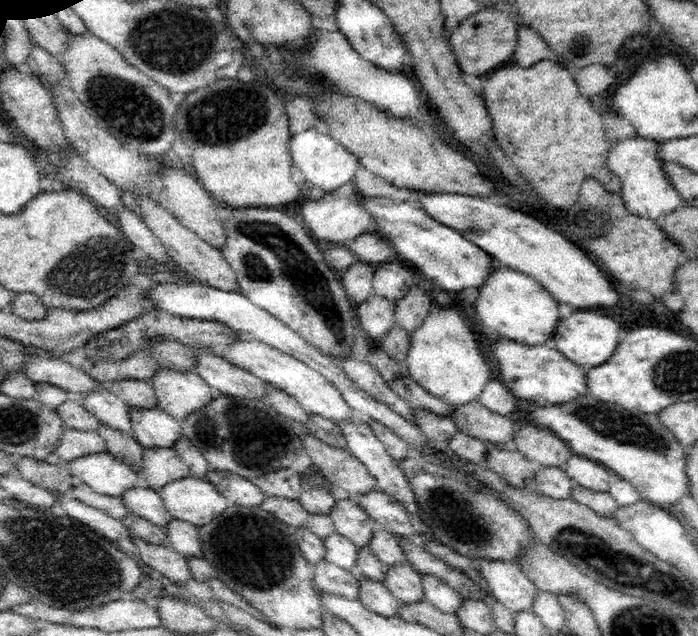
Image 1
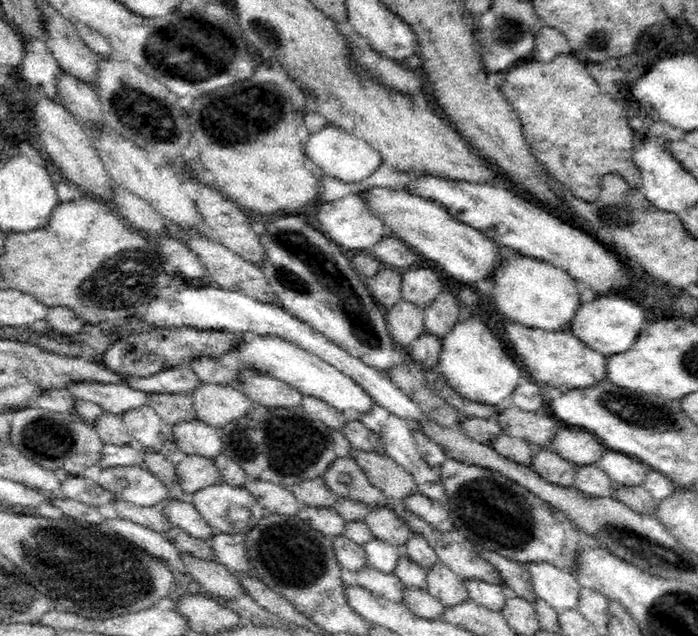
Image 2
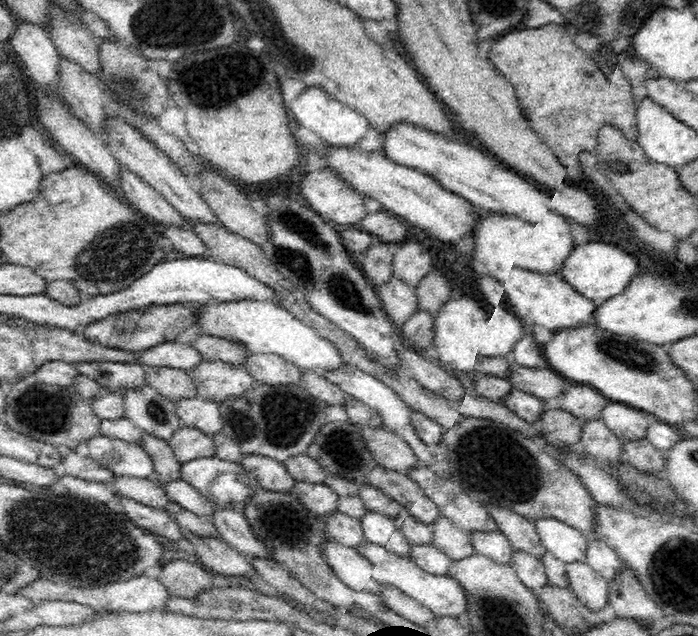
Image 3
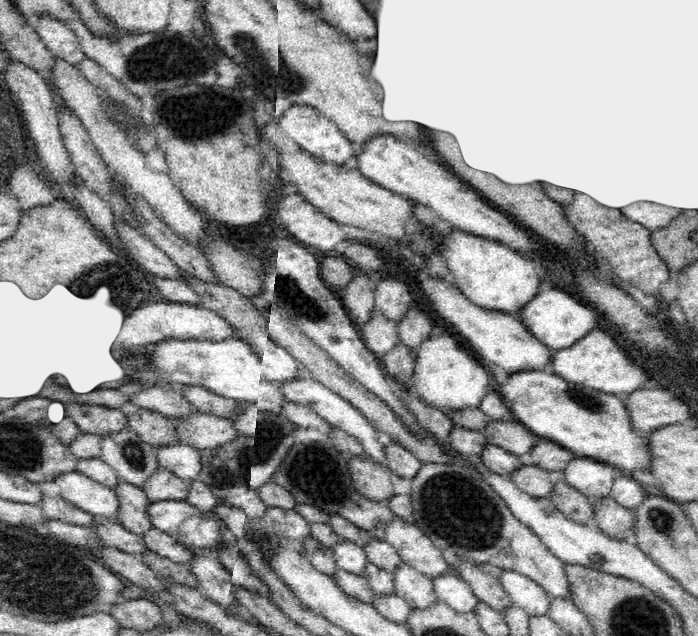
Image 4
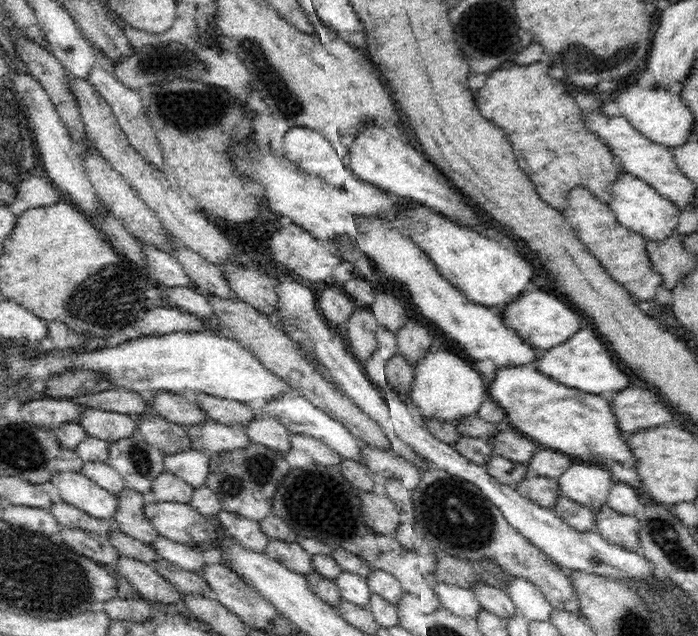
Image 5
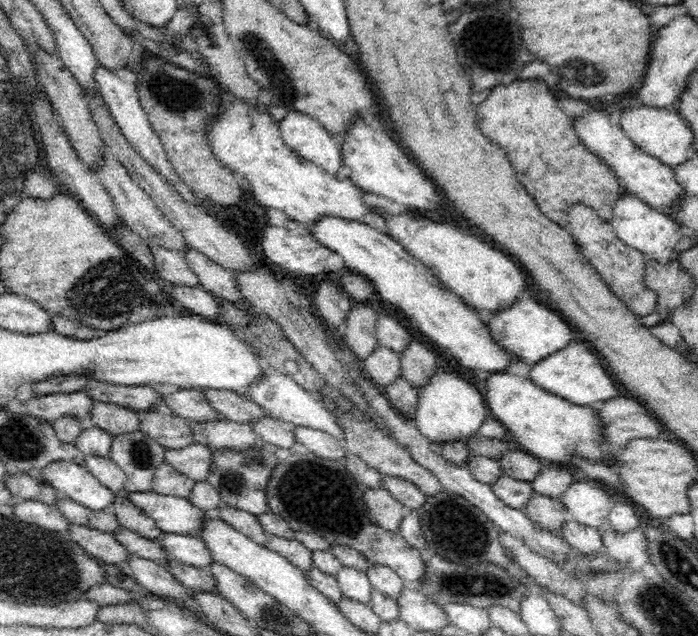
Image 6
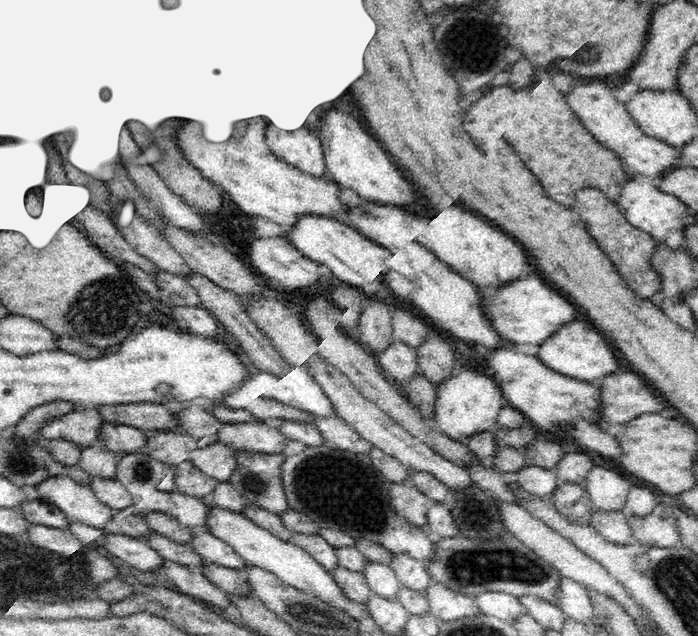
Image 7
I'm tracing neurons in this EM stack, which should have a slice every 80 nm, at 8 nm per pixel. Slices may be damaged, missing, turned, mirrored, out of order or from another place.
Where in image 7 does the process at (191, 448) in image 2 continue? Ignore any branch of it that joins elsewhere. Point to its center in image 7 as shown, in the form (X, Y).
(220, 462)

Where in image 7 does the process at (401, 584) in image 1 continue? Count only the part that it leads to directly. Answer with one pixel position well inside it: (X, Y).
(445, 604)

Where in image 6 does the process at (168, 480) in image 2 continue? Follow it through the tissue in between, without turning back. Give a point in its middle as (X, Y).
(132, 518)

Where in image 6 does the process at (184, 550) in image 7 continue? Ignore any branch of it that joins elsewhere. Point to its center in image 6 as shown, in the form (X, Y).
(145, 549)

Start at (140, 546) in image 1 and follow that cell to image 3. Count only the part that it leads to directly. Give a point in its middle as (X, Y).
(219, 556)

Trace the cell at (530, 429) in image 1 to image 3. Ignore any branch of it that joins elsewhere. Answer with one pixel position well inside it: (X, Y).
(582, 402)

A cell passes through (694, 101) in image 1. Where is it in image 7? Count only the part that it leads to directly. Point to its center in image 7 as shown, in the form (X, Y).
(664, 115)

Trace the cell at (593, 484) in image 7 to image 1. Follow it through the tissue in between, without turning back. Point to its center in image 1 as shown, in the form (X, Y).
(584, 473)

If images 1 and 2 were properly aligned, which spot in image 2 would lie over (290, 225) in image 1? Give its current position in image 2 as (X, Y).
(315, 226)

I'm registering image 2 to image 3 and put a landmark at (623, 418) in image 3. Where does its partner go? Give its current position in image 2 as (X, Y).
(622, 471)

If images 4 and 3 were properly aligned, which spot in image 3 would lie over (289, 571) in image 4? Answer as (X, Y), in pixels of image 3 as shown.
(320, 552)

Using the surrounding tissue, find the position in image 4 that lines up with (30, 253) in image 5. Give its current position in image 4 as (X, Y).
(27, 254)

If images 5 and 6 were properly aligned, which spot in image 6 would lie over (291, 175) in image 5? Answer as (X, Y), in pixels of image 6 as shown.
(289, 163)

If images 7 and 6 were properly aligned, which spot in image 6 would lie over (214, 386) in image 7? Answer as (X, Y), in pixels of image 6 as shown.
(216, 376)

